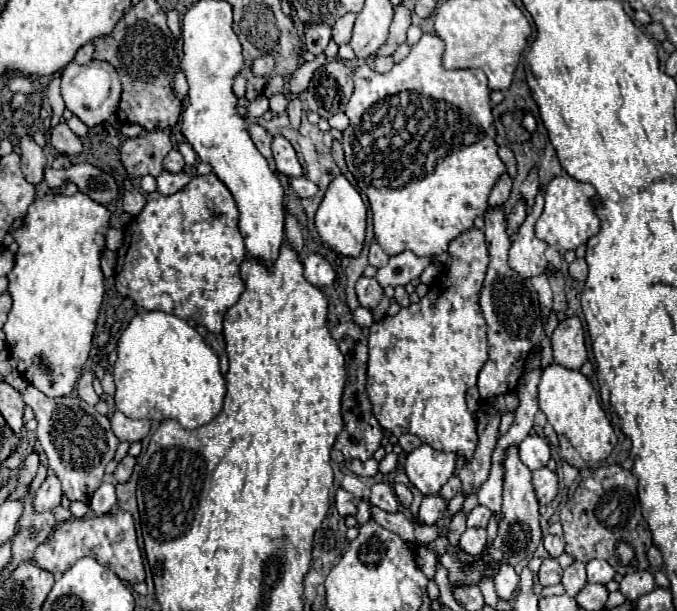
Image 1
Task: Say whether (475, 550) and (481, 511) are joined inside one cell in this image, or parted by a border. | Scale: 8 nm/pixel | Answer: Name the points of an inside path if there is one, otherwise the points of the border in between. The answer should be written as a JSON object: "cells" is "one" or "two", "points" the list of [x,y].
{"cells":"two","points":[[467,527],[480,527],[486,529]]}

